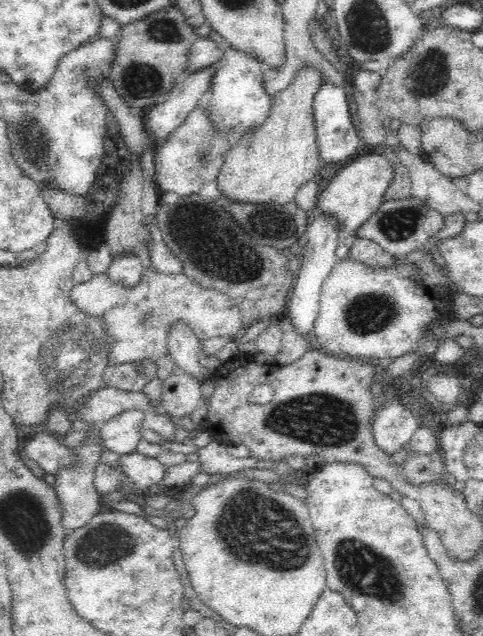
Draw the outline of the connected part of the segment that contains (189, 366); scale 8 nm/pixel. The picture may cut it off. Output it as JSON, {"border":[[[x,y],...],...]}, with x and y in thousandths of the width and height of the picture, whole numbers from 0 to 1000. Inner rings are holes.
{"border":[[[379,503],[356,506],[346,527],[348,550],[362,575],[373,577],[385,588],[408,594],[414,601],[435,594],[439,588],[427,577],[414,574],[414,564],[410,564],[418,538],[389,509],[381,509]]]}

